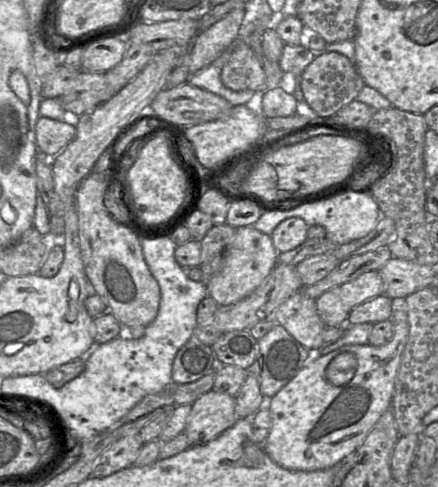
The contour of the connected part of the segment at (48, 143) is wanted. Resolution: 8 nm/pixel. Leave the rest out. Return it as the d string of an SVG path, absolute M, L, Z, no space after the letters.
M40 116L35 126L38 153L57 155L74 139L75 135L74 125Z

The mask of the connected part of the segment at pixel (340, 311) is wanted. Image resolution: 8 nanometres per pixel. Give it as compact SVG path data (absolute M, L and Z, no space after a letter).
M369 271L324 292L316 299L316 308L327 327L344 326L353 308L383 294L384 284L380 272Z

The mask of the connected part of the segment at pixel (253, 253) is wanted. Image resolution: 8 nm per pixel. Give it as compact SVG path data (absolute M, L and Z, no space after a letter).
M253 226L236 228L236 234L224 252L220 270L207 283L208 296L219 306L234 304L249 296L277 265L278 254L271 236Z

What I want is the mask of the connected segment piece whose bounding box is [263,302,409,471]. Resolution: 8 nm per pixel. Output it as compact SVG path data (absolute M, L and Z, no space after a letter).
M403 302L396 303L396 309L392 317L394 325L394 335L392 340L383 346L365 345L344 345L325 355L313 355L311 359L302 367L302 369L271 399L267 399L264 408L270 410L272 427L263 448L269 457L279 466L293 471L316 471L332 467L340 462L347 455L354 452L365 440L369 432L378 422L382 414L392 406L394 396L395 379L400 367L402 353L409 336L409 322L406 308Z

